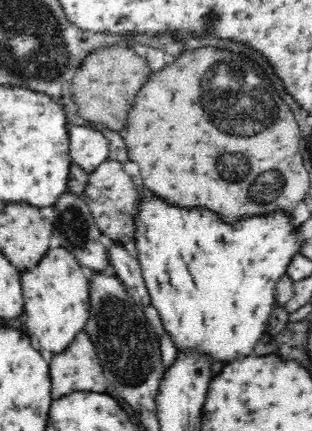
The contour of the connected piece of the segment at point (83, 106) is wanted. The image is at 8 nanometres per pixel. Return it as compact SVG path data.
M121 46L99 49L83 61L73 77L71 91L80 117L91 123L99 123L109 131L123 131L133 99L137 97L137 91L149 81L149 77L151 71L147 63L135 57L131 49Z

